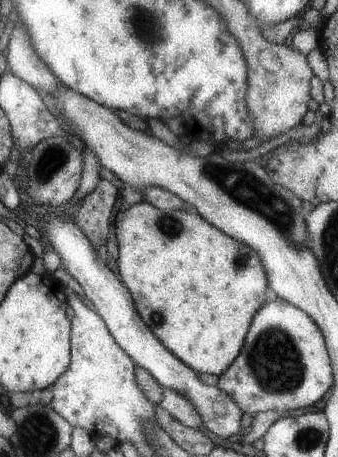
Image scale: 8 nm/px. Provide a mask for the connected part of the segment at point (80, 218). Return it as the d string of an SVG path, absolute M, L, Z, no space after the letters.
M99 180L93 192L83 199L81 208L77 210L73 222L91 238L91 244L99 249L108 240L111 212L117 202L118 189L107 180Z

